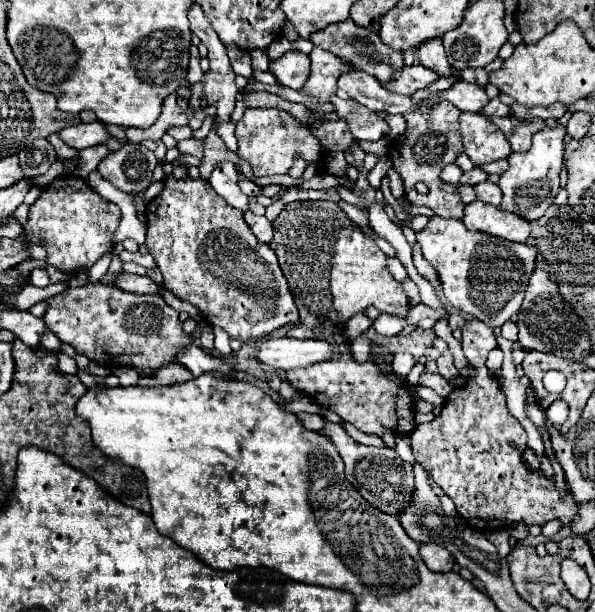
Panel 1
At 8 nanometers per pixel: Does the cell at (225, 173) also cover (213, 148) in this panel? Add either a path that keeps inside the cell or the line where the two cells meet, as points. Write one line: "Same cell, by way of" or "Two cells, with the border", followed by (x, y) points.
Two cells, with the border (208, 180), (209, 177), (212, 175), (213, 169), (216, 169), (216, 166), (224, 161), (232, 162), (238, 169), (238, 173)

